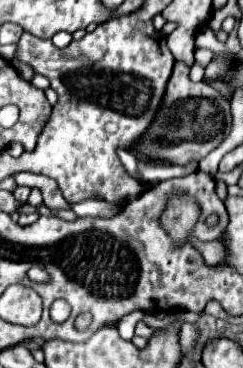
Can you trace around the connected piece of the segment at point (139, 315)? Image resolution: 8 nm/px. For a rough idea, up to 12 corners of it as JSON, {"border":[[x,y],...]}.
{"border":[[143,311],[127,313],[117,325],[121,337],[131,341]]}

